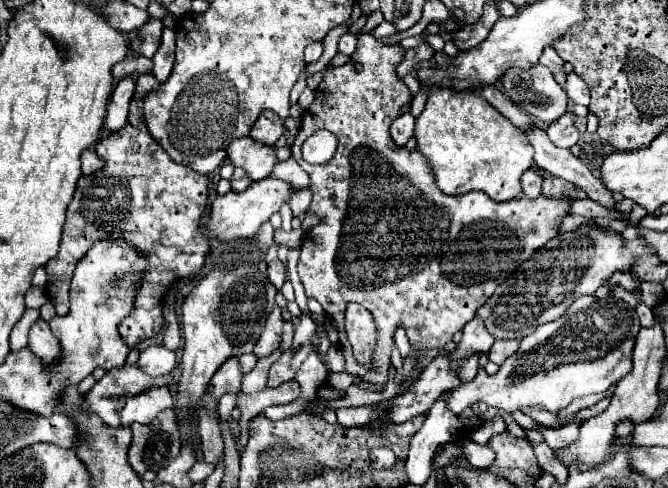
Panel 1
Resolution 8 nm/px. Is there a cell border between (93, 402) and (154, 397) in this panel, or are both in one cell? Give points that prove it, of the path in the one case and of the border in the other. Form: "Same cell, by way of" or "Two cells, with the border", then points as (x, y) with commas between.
Two cells, with the border (121, 424), (119, 410), (124, 408), (125, 398), (146, 391), (146, 389), (153, 386), (166, 386), (170, 388)

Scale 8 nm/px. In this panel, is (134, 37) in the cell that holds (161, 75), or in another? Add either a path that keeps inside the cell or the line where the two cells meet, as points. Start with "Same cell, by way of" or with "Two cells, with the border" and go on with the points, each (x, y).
Two cells, with the border (152, 59), (152, 57), (154, 57), (154, 55), (156, 54), (156, 51), (158, 51), (158, 49), (160, 48), (162, 33), (165, 28)

